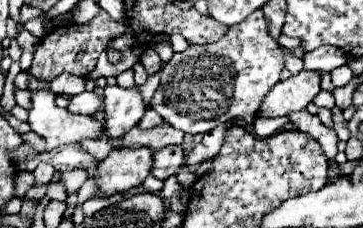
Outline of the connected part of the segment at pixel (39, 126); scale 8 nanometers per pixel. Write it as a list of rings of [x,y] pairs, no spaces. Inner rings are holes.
[[[35,89],[31,93],[29,125],[31,131],[47,141],[47,151],[57,145],[75,143],[81,139],[95,139],[103,125],[87,115],[73,115],[65,107],[55,105],[55,93]]]

